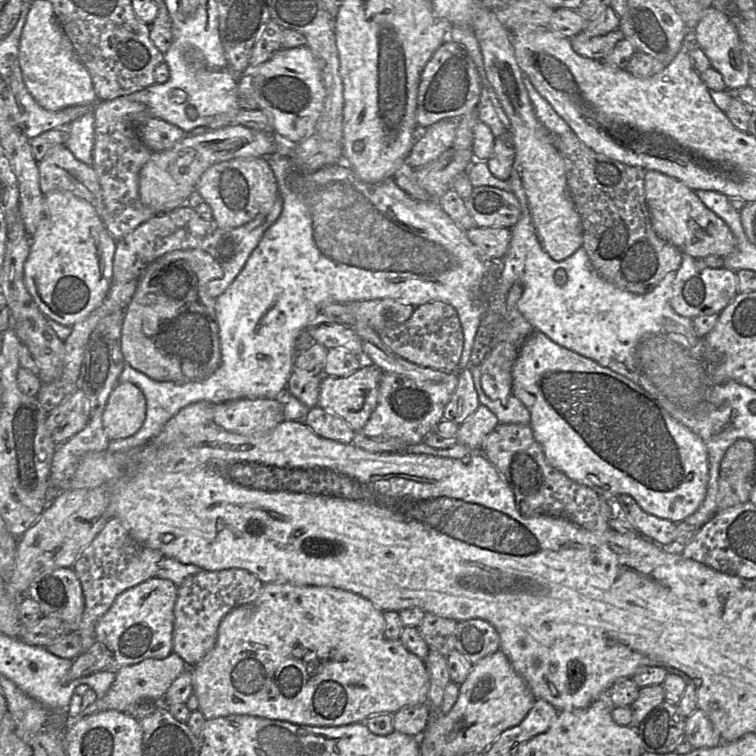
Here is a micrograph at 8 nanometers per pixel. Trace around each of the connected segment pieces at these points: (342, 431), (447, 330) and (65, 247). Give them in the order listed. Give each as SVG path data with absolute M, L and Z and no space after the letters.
M319 405L309 410L304 423L319 437L342 444L351 444L356 434L344 419Z
M429 302L414 308L410 318L402 324L377 332L383 343L401 358L424 368L445 373L456 372L463 351L463 332L455 308L444 302Z
M64 190L46 194L45 210L35 233L30 237L30 251L24 263L25 286L43 315L72 327L97 308L110 287L115 250L116 240L88 201Z

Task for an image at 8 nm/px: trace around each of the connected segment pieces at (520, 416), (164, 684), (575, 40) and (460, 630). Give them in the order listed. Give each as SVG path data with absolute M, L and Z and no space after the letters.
M469 365L468 368L473 376L475 389L479 403L486 406L498 419L500 424L529 424L530 413L525 405L510 394L504 400L493 401L485 395L481 387L481 365Z
M171 652L163 659L147 658L136 664L118 667L115 680L108 692L84 708L77 717L71 719L78 721L101 711L112 709L128 712L129 708L144 700L164 702L166 691L185 669L187 669L186 663L175 652Z
M618 28L602 36L590 36L582 31L572 37L570 41L577 54L602 61L612 52L616 44L623 39L625 39L625 35Z
M474 618L457 622L455 650L472 664L500 650L497 630L489 622Z

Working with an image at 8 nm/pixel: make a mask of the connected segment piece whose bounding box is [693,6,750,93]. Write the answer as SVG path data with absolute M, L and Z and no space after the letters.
M713 6L708 8L693 29L697 44L709 58L711 66L723 77L726 88L735 93L748 85L750 64L734 24L727 15Z

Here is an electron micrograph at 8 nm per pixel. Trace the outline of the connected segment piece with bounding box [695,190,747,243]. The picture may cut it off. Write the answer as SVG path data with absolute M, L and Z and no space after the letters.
M698 190L695 193L707 208L723 219L731 229L737 243L739 243L739 237L742 240L743 237L747 237L741 223L740 213L732 207L726 195L707 190Z

